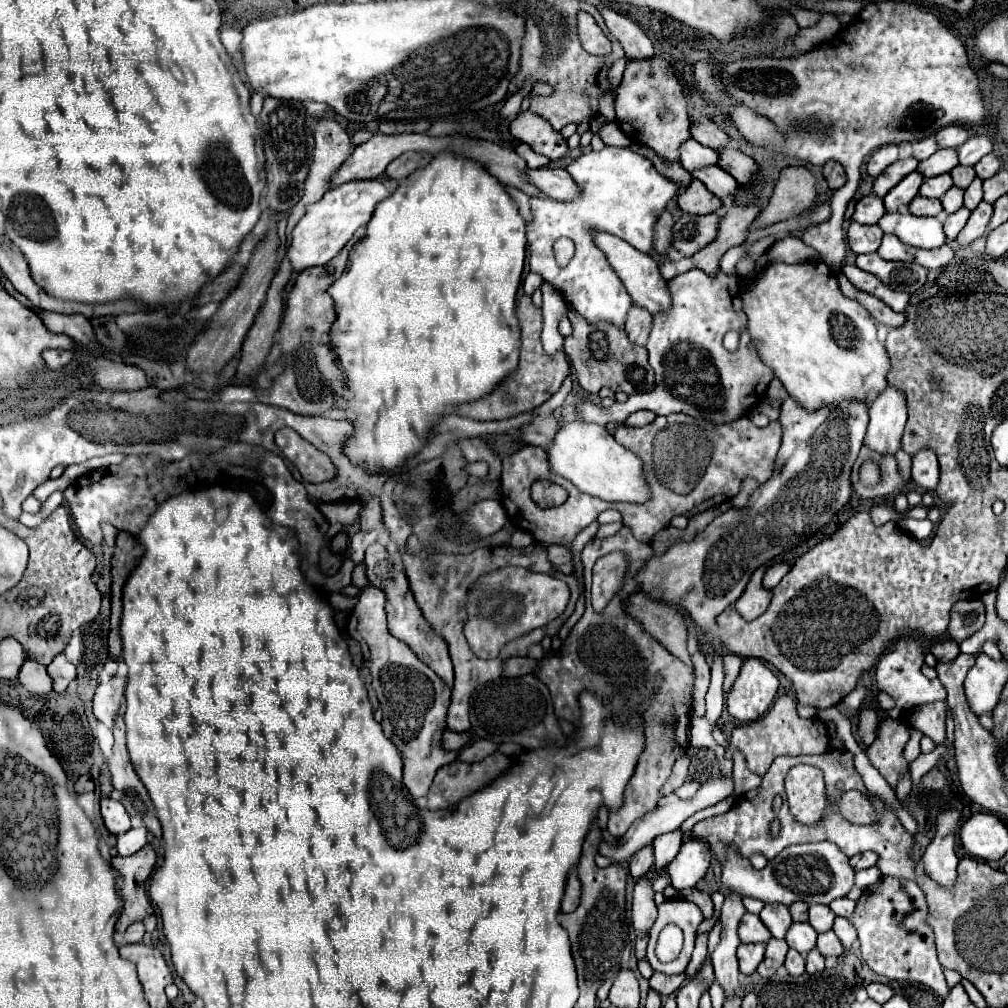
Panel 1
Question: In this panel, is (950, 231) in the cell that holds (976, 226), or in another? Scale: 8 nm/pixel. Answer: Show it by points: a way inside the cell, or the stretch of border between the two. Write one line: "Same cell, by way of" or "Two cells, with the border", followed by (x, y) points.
Two cells, with the border (955, 243), (957, 235), (967, 224), (972, 212)

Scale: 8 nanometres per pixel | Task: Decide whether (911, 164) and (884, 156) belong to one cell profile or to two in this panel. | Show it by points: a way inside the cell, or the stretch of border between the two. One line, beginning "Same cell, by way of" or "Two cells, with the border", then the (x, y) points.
Two cells, with the border (875, 178), (883, 173), (889, 165), (898, 160)

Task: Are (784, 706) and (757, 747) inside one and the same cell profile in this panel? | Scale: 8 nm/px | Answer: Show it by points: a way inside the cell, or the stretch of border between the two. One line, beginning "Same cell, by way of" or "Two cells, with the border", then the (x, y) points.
Same cell, by way of (772, 726)

